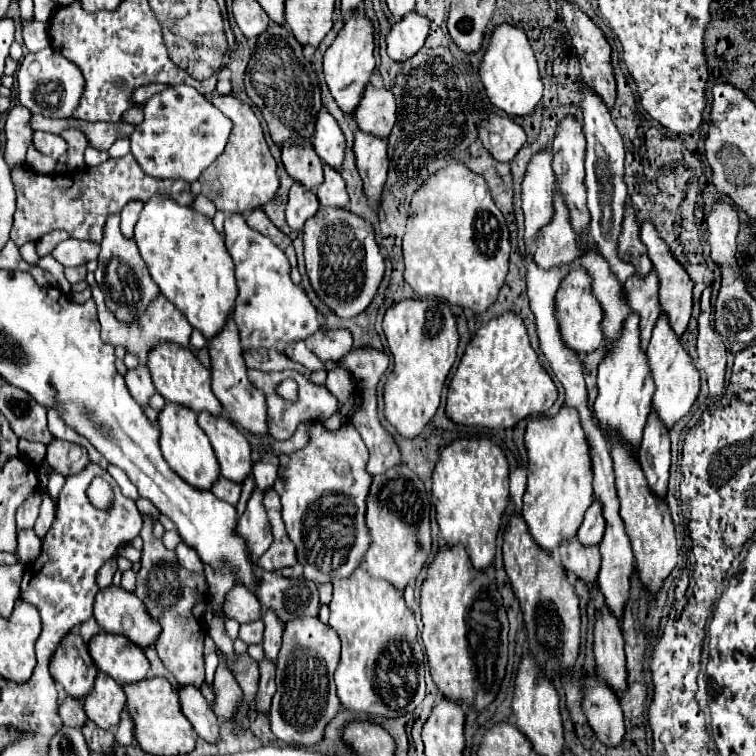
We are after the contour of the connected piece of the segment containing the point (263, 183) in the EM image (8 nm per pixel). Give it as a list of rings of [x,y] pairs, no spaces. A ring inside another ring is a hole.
[[[215,93],[213,105],[231,119],[233,129],[227,141],[225,151],[217,157],[217,161],[207,167],[201,177],[205,183],[201,183],[201,193],[213,201],[217,211],[227,213],[239,213],[243,215],[245,211],[253,211],[269,203],[277,189],[279,189],[279,175],[277,175],[277,163],[273,155],[269,153],[269,145],[265,141],[261,123],[253,109],[247,103],[241,103],[239,99],[231,95],[219,95]]]

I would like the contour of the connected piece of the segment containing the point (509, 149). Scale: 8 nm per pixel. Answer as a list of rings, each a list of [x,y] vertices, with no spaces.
[[[491,113],[487,119],[483,119],[477,125],[477,133],[485,149],[497,161],[513,161],[527,139],[521,125],[517,125],[511,117],[497,113]]]

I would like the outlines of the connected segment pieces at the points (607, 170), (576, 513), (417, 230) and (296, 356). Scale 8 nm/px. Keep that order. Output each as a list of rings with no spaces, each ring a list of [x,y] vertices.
[[[575,79],[575,85],[579,87],[579,95],[581,95],[579,107],[583,111],[583,135],[587,139],[585,187],[587,187],[587,207],[591,213],[591,237],[599,253],[609,261],[613,273],[619,277],[621,283],[625,283],[635,269],[633,265],[623,263],[617,257],[617,237],[619,237],[623,211],[625,211],[625,197],[627,197],[627,187],[623,181],[623,159],[625,159],[623,139],[609,115],[609,109],[603,105],[603,99],[599,99],[599,95],[595,95],[595,91],[591,91],[585,81]]]
[[[561,407],[553,419],[529,421],[525,431],[525,447],[529,455],[529,473],[521,515],[535,543],[543,551],[553,553],[563,541],[577,535],[579,525],[583,523],[583,513],[593,501],[589,447],[575,409]]]
[[[453,163],[439,169],[429,177],[423,187],[413,195],[407,219],[407,231],[403,237],[405,257],[405,281],[411,289],[425,297],[447,299],[451,305],[471,309],[473,313],[485,313],[497,299],[507,271],[509,271],[509,229],[503,213],[497,209],[489,187],[481,175],[471,173],[465,165]]]
[[[301,341],[301,343],[295,343],[293,347],[287,347],[287,357],[293,359],[293,361],[297,361],[297,363],[301,363],[301,365],[303,365],[305,369],[309,369],[309,371],[325,371],[323,361],[319,361],[319,359],[305,347],[303,341]]]

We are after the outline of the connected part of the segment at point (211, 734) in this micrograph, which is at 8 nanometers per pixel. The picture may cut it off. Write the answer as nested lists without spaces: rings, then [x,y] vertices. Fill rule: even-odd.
[[[177,685],[181,711],[191,721],[197,735],[209,743],[215,743],[219,739],[219,721],[215,713],[211,711],[207,699],[203,697],[201,689],[195,685]]]

